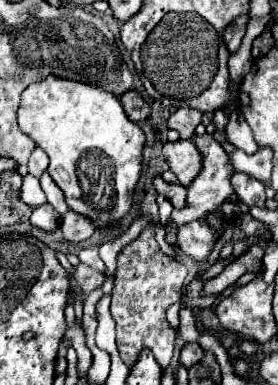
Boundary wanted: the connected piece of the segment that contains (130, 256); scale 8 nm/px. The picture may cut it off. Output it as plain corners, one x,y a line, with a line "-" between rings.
151,228
141,232
139,238
133,240
117,258
111,316
117,322
117,348
121,360
129,368
135,364
135,358
139,356
139,350
143,350
143,346
153,350
155,360
159,362
161,368
169,366
177,330
169,326
165,318
165,310
173,302
181,300
185,276
187,276
187,268
179,260
169,258
161,252

